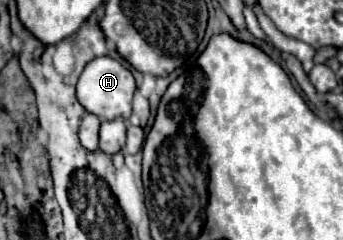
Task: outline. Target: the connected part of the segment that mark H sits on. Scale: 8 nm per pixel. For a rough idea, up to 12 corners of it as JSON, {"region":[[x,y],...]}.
{"region":[[111,57],[89,61],[79,103],[105,121],[129,119],[135,79]]}

